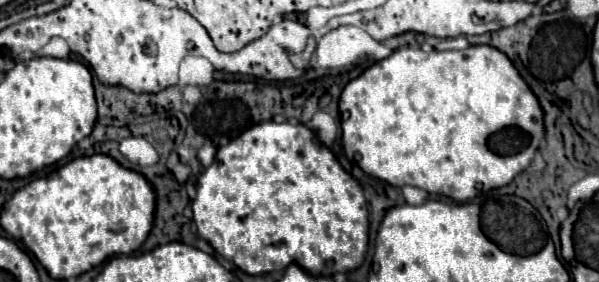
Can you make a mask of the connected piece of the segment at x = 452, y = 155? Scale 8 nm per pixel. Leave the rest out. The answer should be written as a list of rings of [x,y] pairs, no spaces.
[[[470,45],[464,51],[437,51],[425,47],[404,47],[396,49],[390,57],[374,63],[368,67],[360,77],[352,79],[342,95],[340,95],[340,117],[342,117],[342,145],[350,161],[358,163],[360,169],[372,177],[378,177],[394,187],[420,187],[428,193],[438,193],[444,197],[452,197],[456,201],[470,201],[490,189],[498,189],[508,185],[518,173],[522,173],[530,163],[536,151],[540,149],[540,143],[544,141],[544,111],[540,111],[540,103],[536,95],[532,95],[532,89],[520,79],[520,73],[516,67],[512,67],[512,61],[490,45]]]

